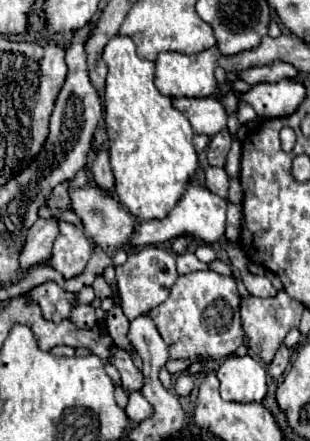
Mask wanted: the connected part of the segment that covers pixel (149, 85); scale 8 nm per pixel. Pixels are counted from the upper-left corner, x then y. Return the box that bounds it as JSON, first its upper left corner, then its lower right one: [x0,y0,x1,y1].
[102,35,198,221]

